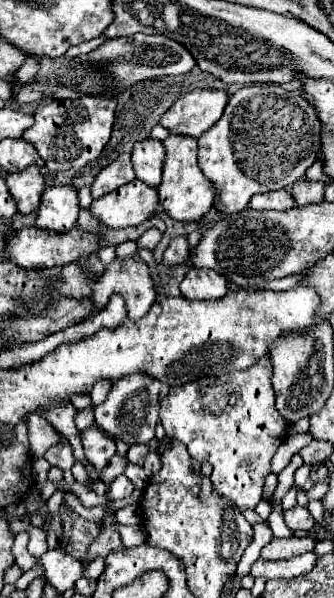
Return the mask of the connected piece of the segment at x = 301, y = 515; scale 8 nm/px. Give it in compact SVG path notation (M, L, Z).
M292 507L288 511L284 511L284 521L290 529L302 529L302 531L312 531L312 527L316 525L316 521L312 519L312 515L308 513L306 507Z

